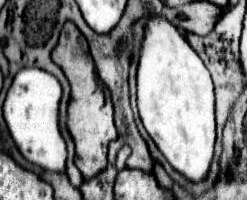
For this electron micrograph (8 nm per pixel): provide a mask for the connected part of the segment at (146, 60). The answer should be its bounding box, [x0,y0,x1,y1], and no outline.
[138,16,216,182]

